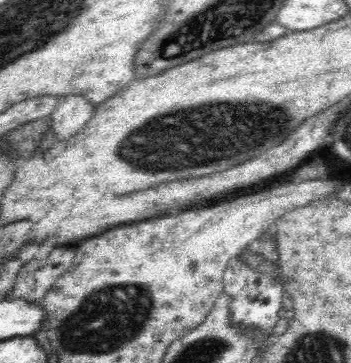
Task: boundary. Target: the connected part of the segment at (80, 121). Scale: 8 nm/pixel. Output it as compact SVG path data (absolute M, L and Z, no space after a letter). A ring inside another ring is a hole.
M83 96L58 97L57 108L49 116L51 131L57 141L68 141L85 127L94 114L94 106Z

